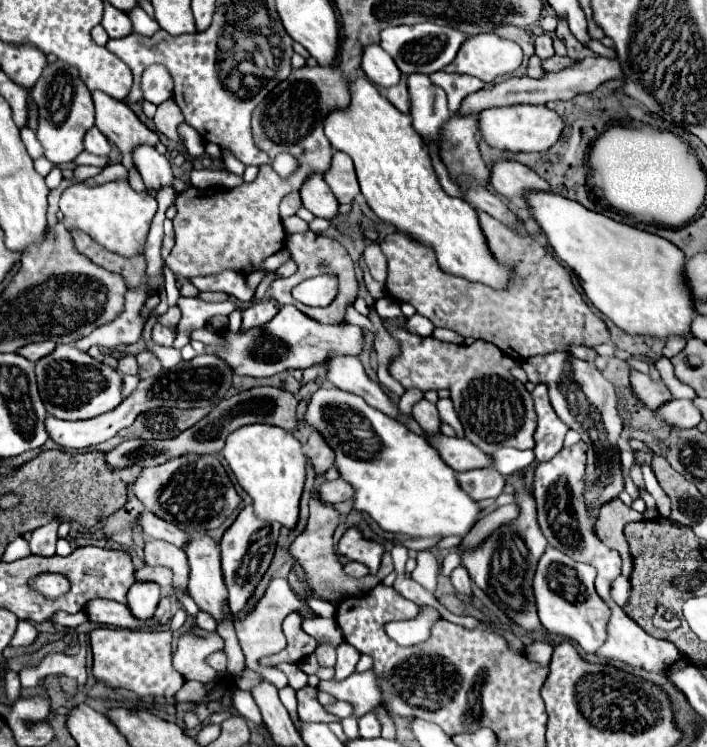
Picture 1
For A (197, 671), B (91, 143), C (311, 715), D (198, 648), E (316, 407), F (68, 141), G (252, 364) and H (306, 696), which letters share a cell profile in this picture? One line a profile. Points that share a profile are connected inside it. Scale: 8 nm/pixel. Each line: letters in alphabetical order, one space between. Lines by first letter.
A D
B
C H
E
F
G

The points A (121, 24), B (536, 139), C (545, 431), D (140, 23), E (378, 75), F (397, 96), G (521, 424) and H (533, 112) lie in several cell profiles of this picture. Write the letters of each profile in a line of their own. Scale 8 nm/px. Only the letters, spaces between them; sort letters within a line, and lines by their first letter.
A
B H
C
D
E
F
G

